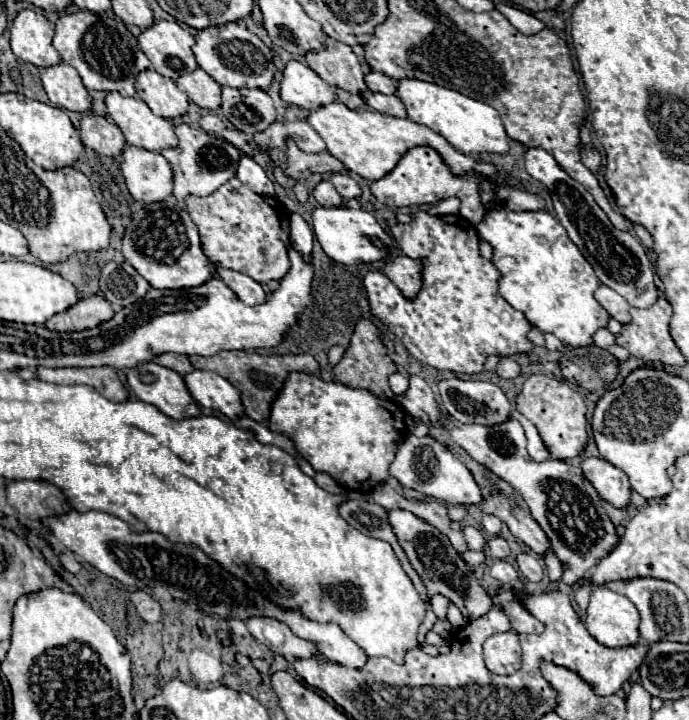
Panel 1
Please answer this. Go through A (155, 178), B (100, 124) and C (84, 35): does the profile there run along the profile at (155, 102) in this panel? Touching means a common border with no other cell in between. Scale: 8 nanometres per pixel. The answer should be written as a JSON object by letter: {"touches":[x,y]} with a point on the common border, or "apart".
{"A":"apart","B":"apart","C":{"touches":[135,78]}}

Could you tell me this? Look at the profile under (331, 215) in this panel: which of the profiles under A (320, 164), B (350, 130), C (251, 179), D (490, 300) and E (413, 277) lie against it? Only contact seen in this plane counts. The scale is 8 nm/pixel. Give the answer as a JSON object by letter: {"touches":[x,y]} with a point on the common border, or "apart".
{"A":"apart","B":"apart","C":"apart","D":{"touches":[395,242]},"E":{"touches":[390,257]}}

